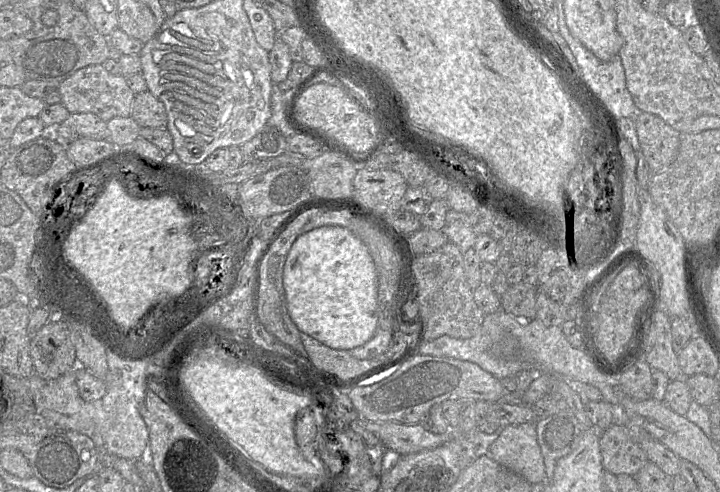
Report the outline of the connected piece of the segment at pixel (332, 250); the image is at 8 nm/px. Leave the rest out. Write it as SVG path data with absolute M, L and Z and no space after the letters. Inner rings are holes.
M322 226L301 234L292 244L283 270L289 315L298 329L332 349L350 350L369 341L377 327L377 272L365 244L351 230Z

